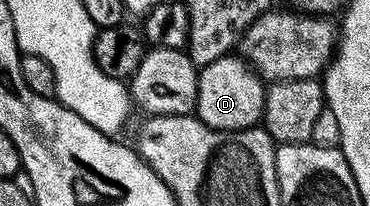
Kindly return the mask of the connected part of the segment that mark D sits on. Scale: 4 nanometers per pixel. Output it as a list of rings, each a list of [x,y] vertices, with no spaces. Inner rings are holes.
[[[239,56],[214,60],[199,71],[195,117],[215,130],[251,130],[264,116],[265,83]]]

